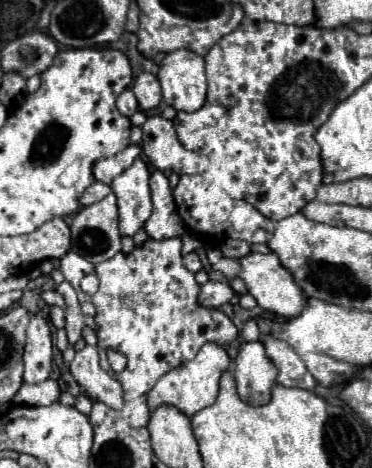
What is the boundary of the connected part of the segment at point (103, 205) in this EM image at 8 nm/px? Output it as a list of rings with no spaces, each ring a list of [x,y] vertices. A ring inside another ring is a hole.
[[[110,194],[92,206],[80,208],[70,230],[72,252],[78,252],[92,264],[112,258],[120,250],[116,196]]]

